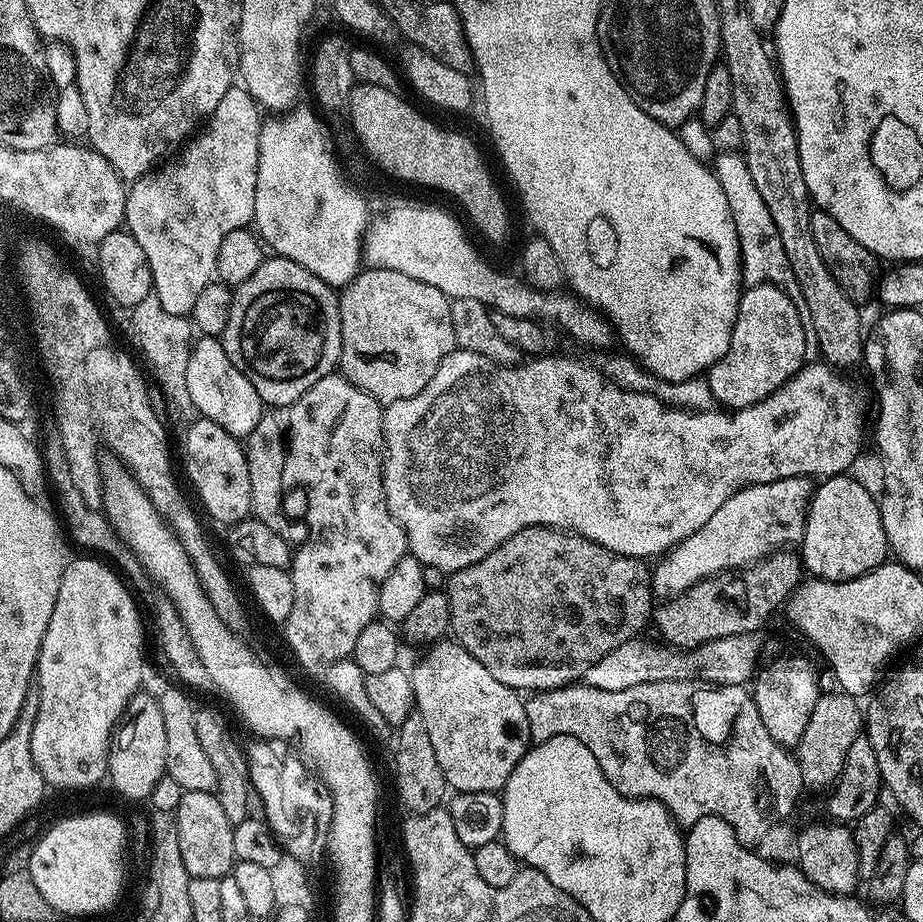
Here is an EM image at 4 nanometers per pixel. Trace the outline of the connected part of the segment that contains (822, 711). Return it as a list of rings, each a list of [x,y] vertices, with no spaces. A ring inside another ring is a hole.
[[[841,690],[825,691],[817,699],[814,710],[810,712],[810,720],[802,733],[800,744],[794,748],[796,761],[802,770],[802,778],[809,789],[827,789],[840,777],[840,771],[846,762],[846,754],[850,754],[850,746],[854,746],[866,724],[866,716],[861,705],[859,708],[856,704],[859,704],[857,697]]]

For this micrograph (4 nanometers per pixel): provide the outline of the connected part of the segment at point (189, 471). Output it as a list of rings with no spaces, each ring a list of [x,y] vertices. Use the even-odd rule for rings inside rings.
[[[196,418],[189,426],[184,436],[184,472],[196,487],[196,496],[201,504],[199,507],[204,507],[218,523],[231,526],[253,515],[254,490],[250,486],[244,445],[237,437],[222,430],[218,422]]]

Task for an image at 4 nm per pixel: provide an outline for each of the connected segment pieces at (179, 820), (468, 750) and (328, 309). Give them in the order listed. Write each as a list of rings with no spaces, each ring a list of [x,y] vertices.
[[[185,792],[174,813],[176,829],[174,835],[178,848],[182,850],[182,866],[186,866],[192,878],[214,878],[221,880],[231,873],[237,859],[234,854],[234,825],[222,811],[215,792]]]
[[[455,639],[435,641],[425,652],[410,668],[415,711],[426,722],[445,785],[453,793],[499,793],[514,766],[528,753],[532,740],[521,693],[498,682]]]
[[[269,255],[246,282],[235,285],[222,343],[230,362],[242,370],[265,405],[287,409],[323,376],[333,375],[340,363],[337,293],[298,262]]]

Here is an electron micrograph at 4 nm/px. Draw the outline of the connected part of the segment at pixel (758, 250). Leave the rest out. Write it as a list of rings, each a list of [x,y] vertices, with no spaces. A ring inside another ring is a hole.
[[[734,152],[717,153],[712,162],[712,169],[725,191],[726,200],[730,203],[731,217],[734,218],[735,232],[739,238],[743,283],[747,287],[752,287],[767,282],[776,282],[780,288],[784,289],[787,296],[794,302],[799,318],[802,319],[802,334],[806,334],[804,359],[808,362],[819,361],[821,355],[818,333],[814,331],[806,298],[803,297],[798,280],[794,278],[794,270],[787,261],[786,250],[783,249],[782,238],[778,234],[774,218],[771,217],[770,210],[767,209],[764,199],[754,185],[743,155]]]

